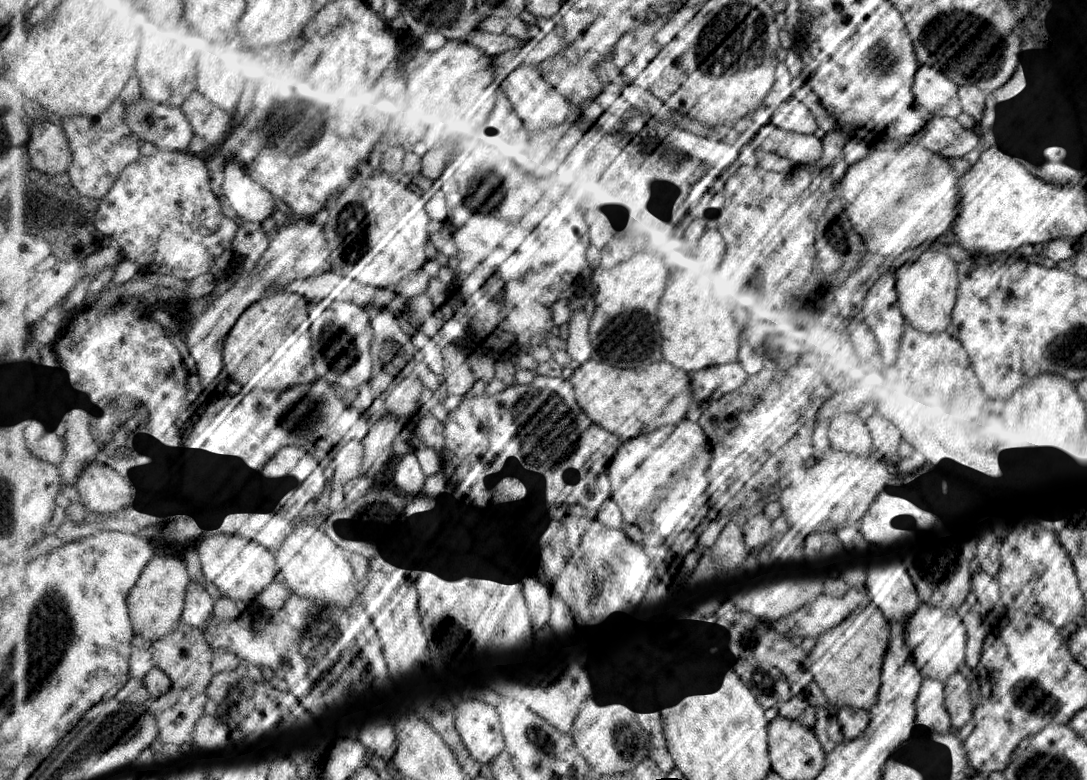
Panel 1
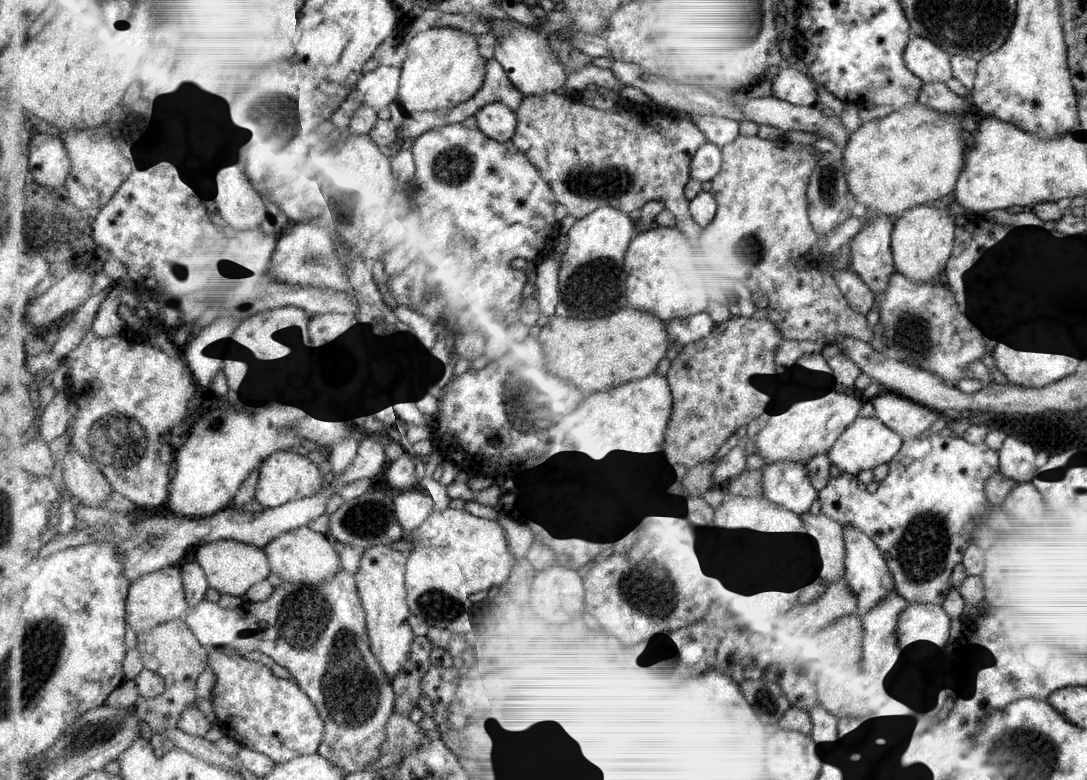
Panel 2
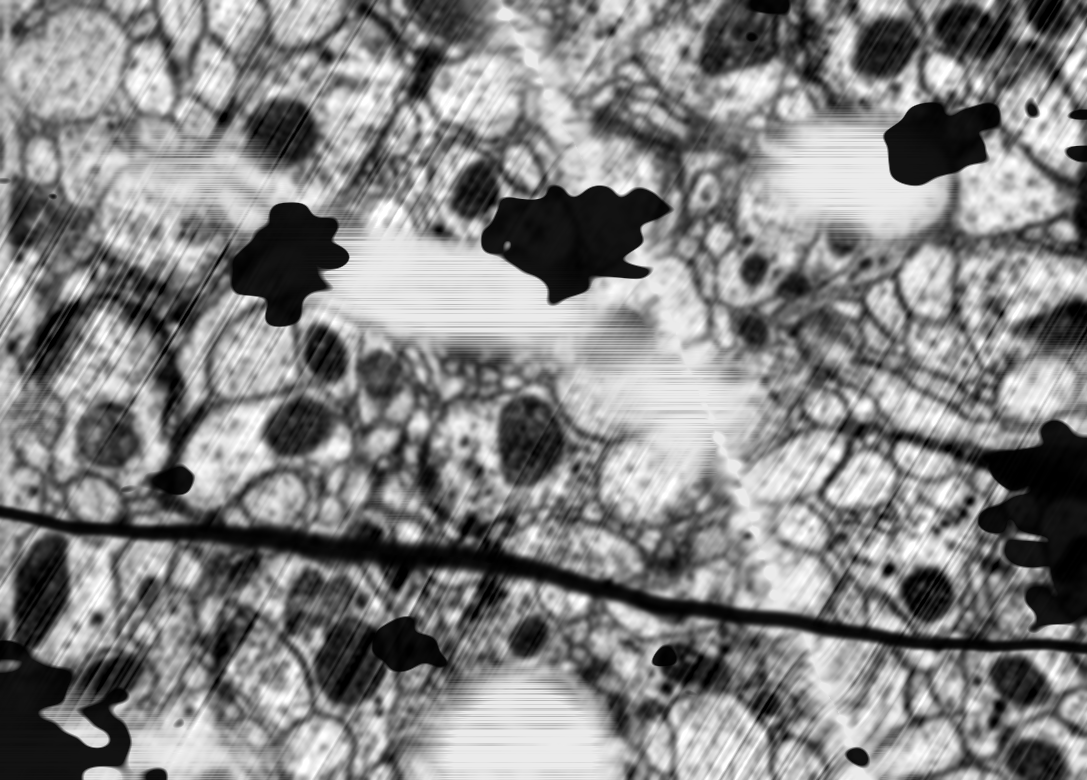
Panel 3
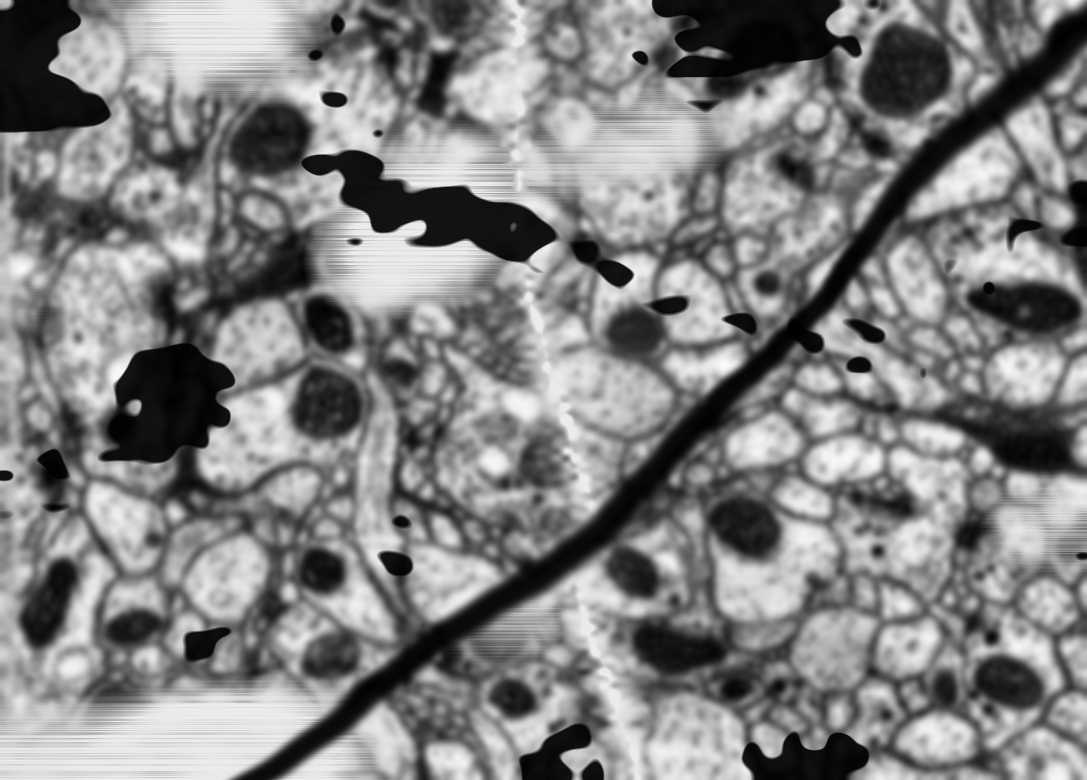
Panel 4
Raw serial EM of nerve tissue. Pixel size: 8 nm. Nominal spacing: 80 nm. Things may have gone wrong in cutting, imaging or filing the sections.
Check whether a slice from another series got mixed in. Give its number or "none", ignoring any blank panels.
none

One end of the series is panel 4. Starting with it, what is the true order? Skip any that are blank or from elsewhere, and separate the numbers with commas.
4, 3, 1, 2

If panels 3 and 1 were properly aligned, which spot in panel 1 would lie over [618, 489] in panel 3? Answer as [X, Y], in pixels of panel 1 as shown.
[634, 490]

